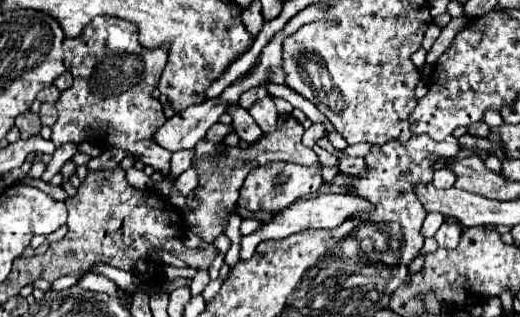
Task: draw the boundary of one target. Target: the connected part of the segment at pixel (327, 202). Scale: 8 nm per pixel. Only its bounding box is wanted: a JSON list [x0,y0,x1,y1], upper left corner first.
[240,195,374,259]

